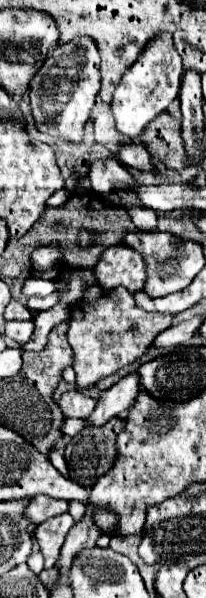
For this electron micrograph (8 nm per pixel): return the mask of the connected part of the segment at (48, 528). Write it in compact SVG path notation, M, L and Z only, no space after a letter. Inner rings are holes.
M65 512L65 514L45 520L33 530L33 536L41 546L41 554L45 556L45 568L53 568L57 564L61 544L65 542L65 536L73 524L75 520L71 518L69 512Z

